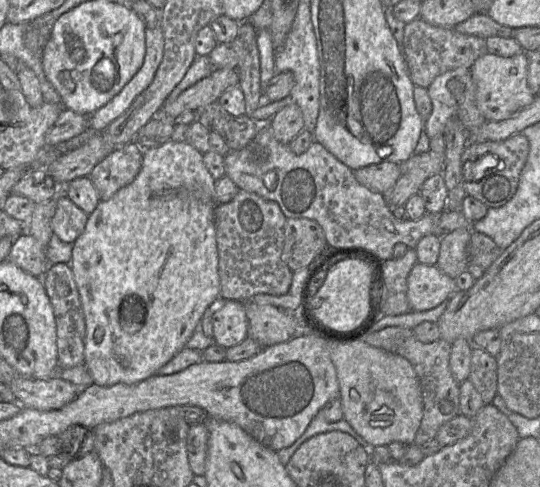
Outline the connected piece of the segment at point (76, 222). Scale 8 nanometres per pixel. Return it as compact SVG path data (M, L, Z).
M66 195L61 196L52 218L52 231L63 242L74 243L83 233L88 214L75 205Z

